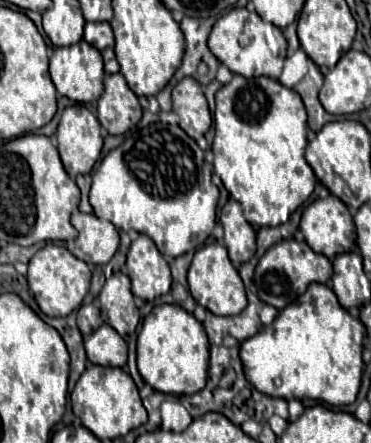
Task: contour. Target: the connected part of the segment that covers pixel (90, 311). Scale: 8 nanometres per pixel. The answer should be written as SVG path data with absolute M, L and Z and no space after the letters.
M83 304L83 306L77 310L77 326L79 326L83 338L89 338L101 324L103 324L103 320L101 320L101 316L99 316L97 306L93 306L93 304Z

